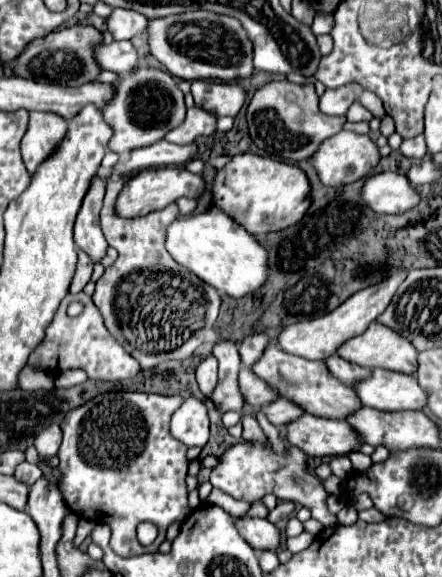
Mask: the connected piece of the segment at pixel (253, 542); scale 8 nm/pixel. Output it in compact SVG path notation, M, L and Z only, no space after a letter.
M244 514L236 518L236 530L254 550L276 550L280 542L280 532L264 518L250 518Z

